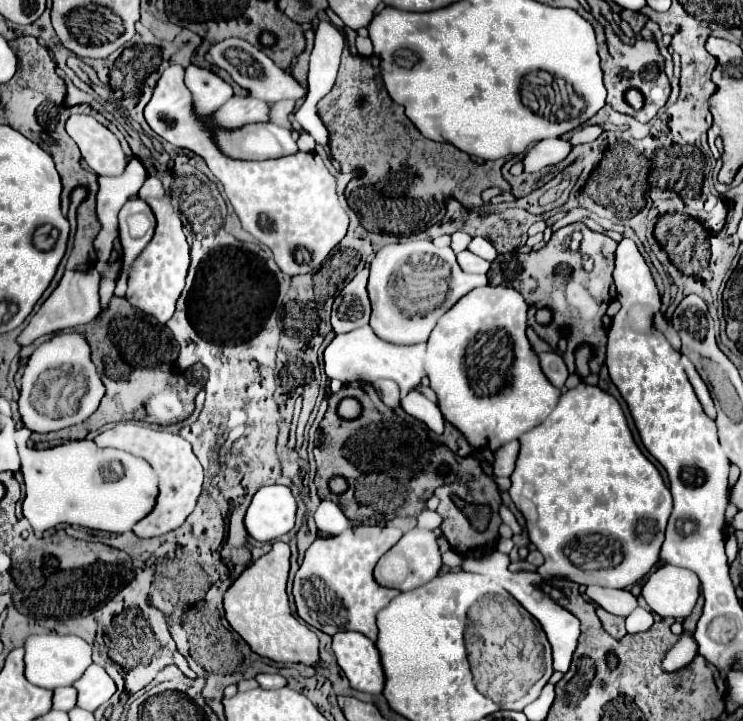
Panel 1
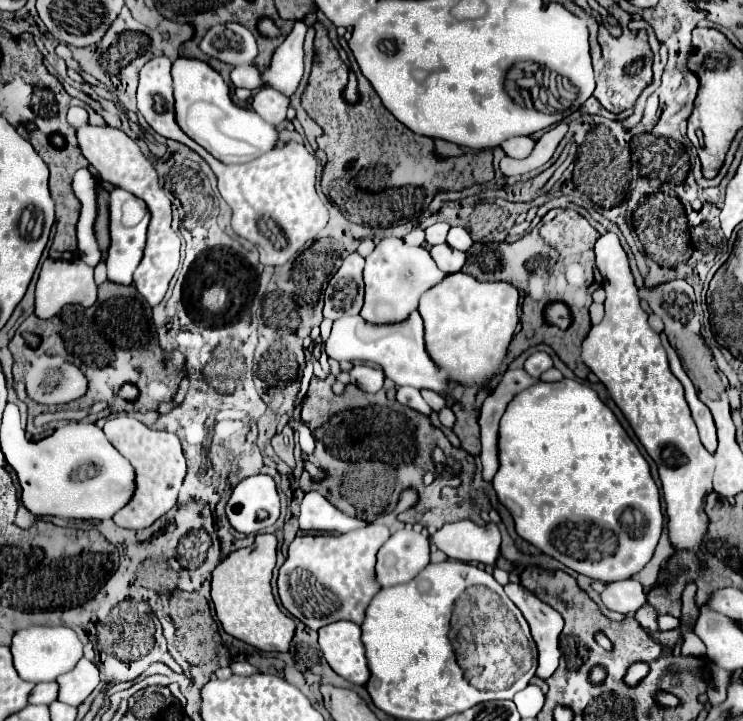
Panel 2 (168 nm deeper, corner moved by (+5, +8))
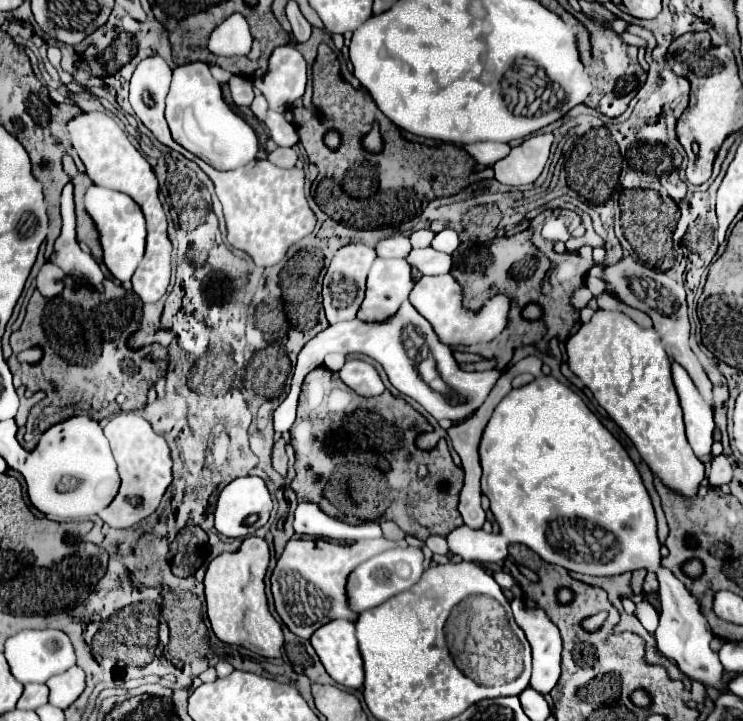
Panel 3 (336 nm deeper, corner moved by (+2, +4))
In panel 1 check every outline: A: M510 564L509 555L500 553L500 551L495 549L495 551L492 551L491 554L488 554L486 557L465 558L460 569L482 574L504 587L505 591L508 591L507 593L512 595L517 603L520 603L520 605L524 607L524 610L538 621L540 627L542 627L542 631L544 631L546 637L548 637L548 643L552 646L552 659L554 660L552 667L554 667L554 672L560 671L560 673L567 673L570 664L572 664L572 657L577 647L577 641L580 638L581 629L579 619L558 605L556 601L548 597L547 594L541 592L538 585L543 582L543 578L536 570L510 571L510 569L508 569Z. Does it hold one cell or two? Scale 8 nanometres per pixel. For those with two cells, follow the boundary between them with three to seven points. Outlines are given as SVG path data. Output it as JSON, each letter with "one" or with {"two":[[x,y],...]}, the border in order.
{"A":"one"}

